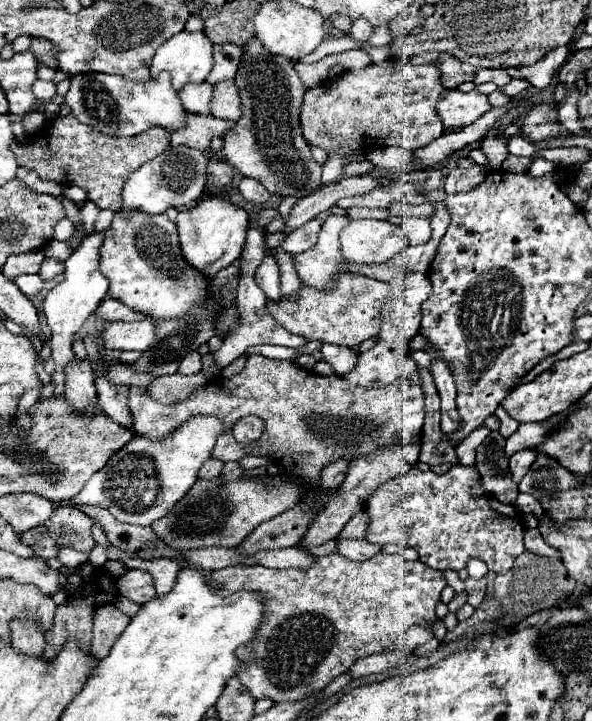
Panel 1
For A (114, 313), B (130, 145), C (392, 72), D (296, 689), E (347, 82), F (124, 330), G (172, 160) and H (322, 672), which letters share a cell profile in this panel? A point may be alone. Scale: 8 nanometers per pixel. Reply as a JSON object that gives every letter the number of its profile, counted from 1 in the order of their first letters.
{"A":1,"B":2,"C":3,"D":4,"E":3,"F":5,"G":6,"H":4}

